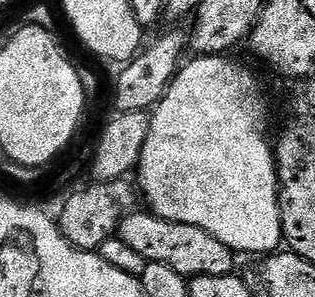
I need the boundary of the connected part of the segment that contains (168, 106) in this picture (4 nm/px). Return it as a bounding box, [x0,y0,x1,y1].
[137,55,284,255]

